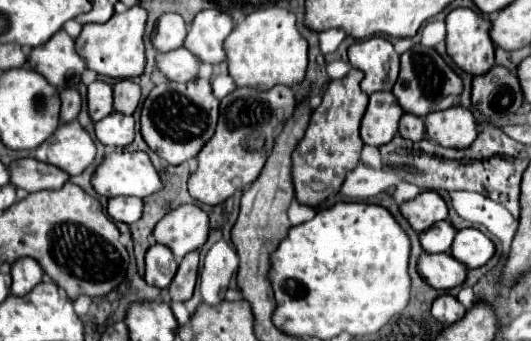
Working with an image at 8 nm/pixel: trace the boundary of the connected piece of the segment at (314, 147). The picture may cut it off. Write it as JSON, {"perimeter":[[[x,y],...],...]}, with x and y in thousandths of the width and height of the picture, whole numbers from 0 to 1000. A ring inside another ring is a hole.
{"perimeter":[[[659,202],[652,226],[625,232],[606,279],[606,302],[584,337],[580,378],[550,449],[550,519],[557,584],[565,595],[599,601],[621,566],[637,566],[652,507],[678,472],[678,443],[685,425],[678,408],[678,349],[693,308],[693,279],[678,261],[682,226],[685,214],[678,202]],[[599,537],[610,537],[610,554],[603,554]]]}

